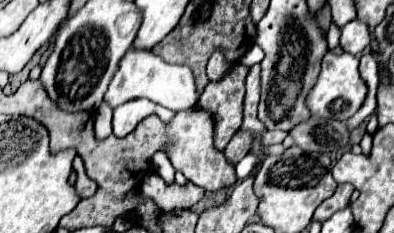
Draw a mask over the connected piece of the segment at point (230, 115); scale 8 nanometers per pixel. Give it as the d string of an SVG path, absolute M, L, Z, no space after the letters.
M236 64L218 82L208 82L196 108L210 114L214 122L214 148L224 150L226 142L238 132L242 124L242 100L244 100L244 78L248 68Z

